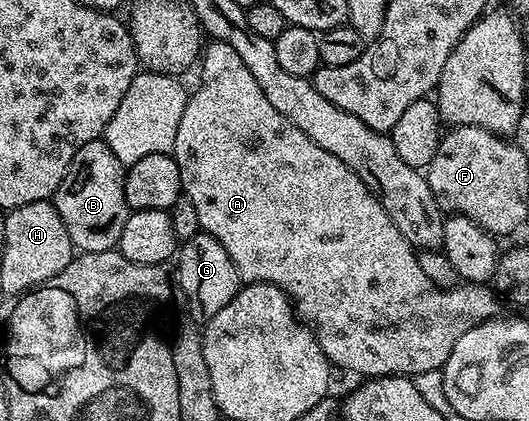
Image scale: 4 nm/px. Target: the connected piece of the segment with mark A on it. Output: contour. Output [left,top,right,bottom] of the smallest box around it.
[171,41,501,380]

